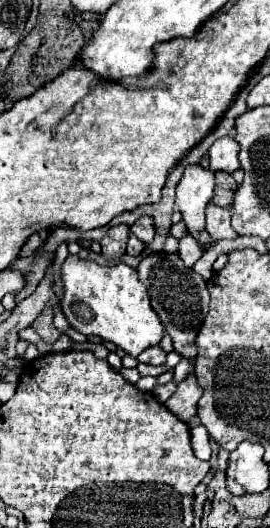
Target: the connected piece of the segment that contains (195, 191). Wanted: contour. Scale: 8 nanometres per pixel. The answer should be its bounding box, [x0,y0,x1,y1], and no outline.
[176,165,214,249]

